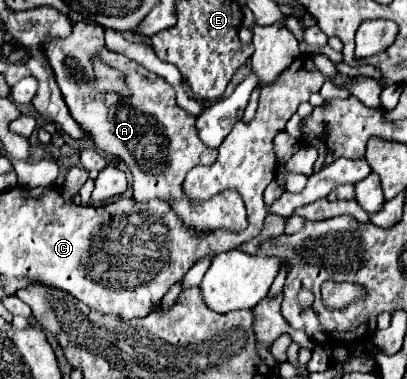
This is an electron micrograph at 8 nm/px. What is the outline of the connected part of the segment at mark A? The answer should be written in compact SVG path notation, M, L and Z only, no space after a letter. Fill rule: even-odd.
M79 20L73 24L75 32L67 40L47 40L43 48L47 48L47 58L51 60L51 68L55 72L61 94L71 110L75 122L87 132L89 140L99 148L113 156L119 156L133 174L133 198L137 202L161 200L169 202L173 212L177 214L187 228L195 228L197 234L229 230L239 232L247 228L247 212L241 196L237 192L221 192L221 196L193 204L183 194L185 174L199 165L212 165L219 152L207 144L203 144L195 130L195 116L185 112L175 102L175 90L167 84L165 78L149 72L137 62L109 52L105 48L105 28L97 22ZM95 58L99 58L109 68L119 70L125 76L125 84L131 94L101 94L95 90ZM225 194L233 194L231 202L225 202Z

